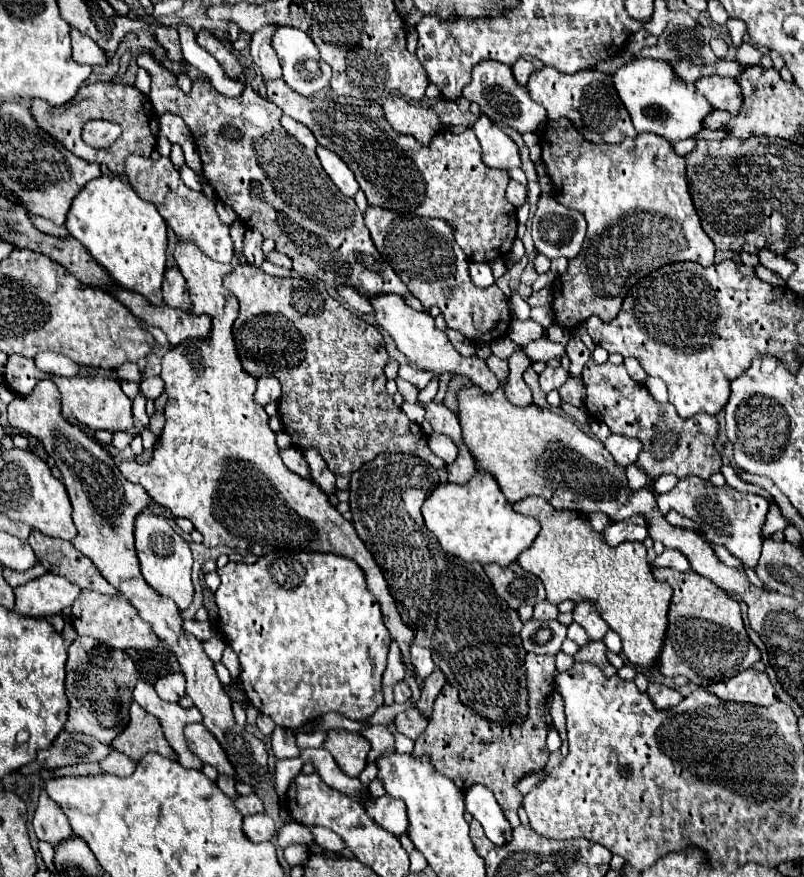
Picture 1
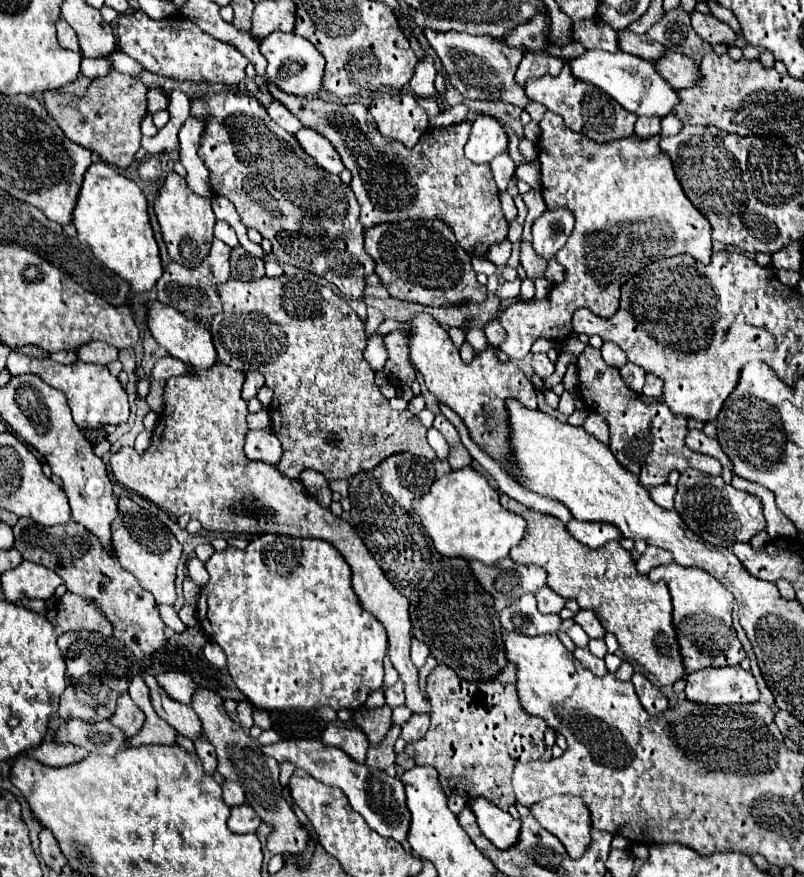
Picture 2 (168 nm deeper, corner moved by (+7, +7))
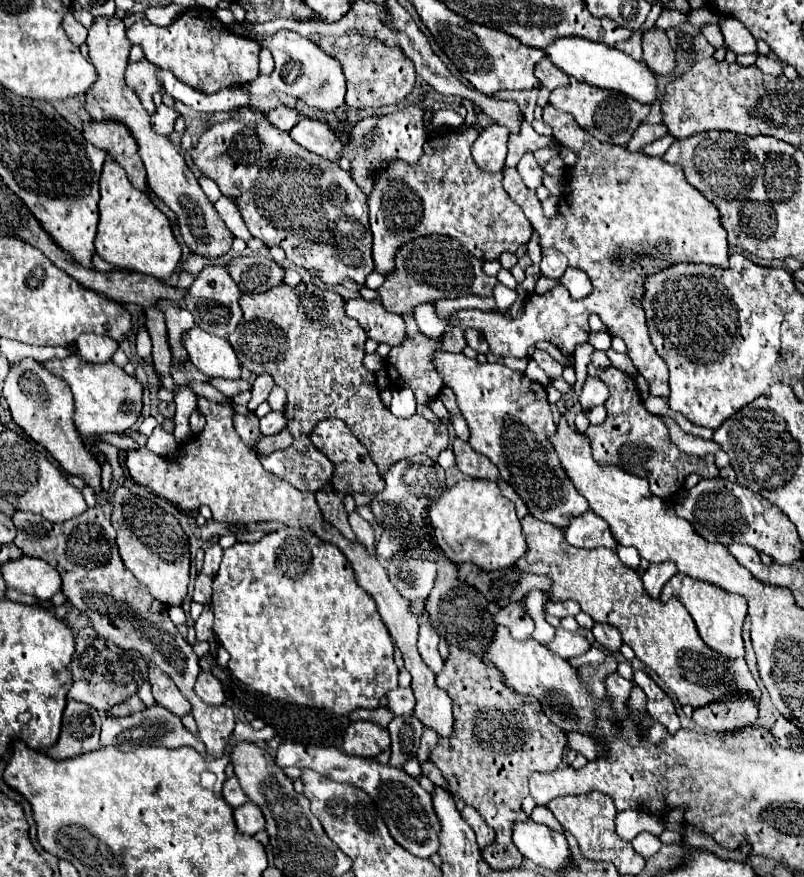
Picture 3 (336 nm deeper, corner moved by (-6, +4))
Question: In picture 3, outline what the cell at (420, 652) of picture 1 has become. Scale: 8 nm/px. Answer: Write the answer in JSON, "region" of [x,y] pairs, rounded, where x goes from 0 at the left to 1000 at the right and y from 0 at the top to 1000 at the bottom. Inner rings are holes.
{"region":[[[527,713],[522,715],[522,726],[520,726],[520,742],[527,751],[527,756],[540,765],[540,767],[547,767],[550,765],[550,749],[545,745],[545,724],[537,719],[535,713]]]}

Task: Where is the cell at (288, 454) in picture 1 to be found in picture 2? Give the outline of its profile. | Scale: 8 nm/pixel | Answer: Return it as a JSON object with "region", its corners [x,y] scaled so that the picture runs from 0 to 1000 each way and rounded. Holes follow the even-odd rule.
{"region":[[[337,488],[330,490],[307,490],[305,509],[302,509],[307,522],[342,529],[350,525],[352,511],[347,506],[347,499],[337,493]]]}

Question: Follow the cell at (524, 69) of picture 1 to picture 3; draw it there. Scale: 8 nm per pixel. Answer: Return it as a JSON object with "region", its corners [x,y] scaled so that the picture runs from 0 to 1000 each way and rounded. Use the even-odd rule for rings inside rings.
{"region":[[[674,67],[672,72],[667,72],[667,90],[677,101],[684,104],[706,97],[706,86],[701,86],[701,81],[697,81],[684,67]]]}

